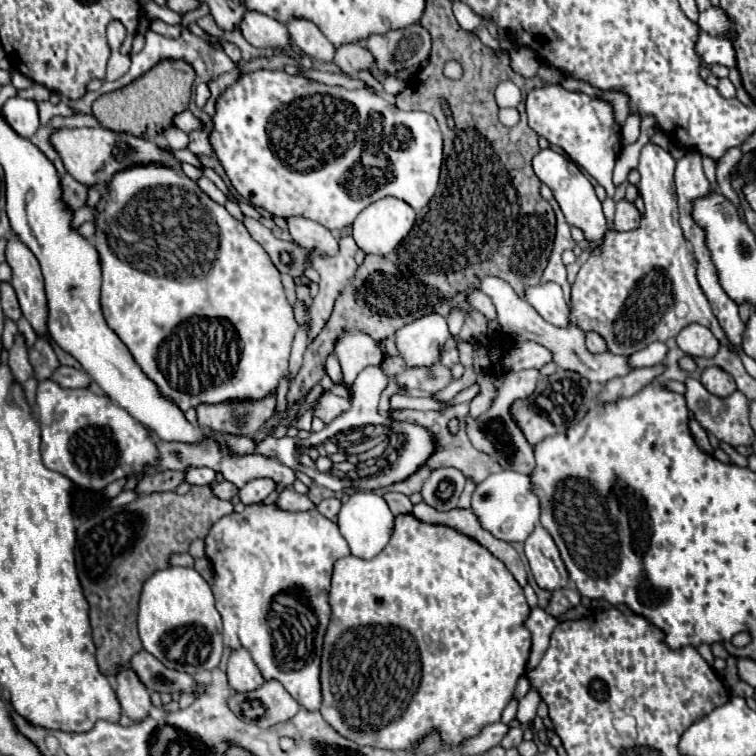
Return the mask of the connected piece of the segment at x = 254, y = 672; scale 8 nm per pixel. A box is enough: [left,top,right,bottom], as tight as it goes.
[227,647,263,691]

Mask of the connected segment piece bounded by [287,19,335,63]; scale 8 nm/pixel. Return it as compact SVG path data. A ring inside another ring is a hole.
M293 19L287 23L289 35L293 43L311 59L319 63L331 63L335 47L327 41L327 37L311 23L305 19Z

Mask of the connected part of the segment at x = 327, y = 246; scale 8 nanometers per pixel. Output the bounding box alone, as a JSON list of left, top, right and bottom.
[287,217,337,255]

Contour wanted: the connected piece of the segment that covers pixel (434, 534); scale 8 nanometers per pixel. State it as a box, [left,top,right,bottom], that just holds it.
[321,515,531,751]

